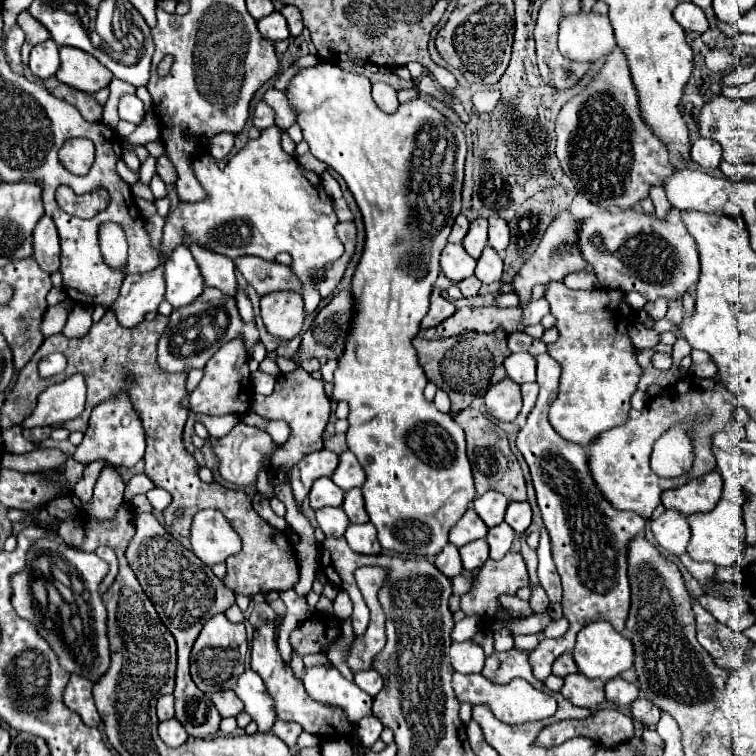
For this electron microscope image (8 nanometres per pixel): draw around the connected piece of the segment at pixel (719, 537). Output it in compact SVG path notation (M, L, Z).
M720 500L716 504L716 508L712 508L710 512L698 512L698 514L688 516L688 524L692 528L692 538L690 538L690 544L686 550L692 560L712 562L714 566L722 566L722 568L736 566L736 562L740 560L740 556L746 548L744 516L742 516L740 506L736 506L728 500Z

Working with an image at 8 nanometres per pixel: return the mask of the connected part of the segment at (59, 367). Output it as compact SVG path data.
M62 354L46 356L46 358L42 358L42 362L38 366L42 378L50 378L54 374L60 374L60 372L64 372L64 368L66 368L66 358Z

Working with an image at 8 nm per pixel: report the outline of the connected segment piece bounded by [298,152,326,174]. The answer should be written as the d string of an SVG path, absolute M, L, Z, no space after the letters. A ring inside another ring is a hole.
M308 152L308 154L304 154L304 156L300 156L300 158L298 158L298 162L300 162L306 170L312 170L312 172L318 172L318 174L326 170L326 164L324 164L324 162L320 162L318 158L314 158L310 152Z

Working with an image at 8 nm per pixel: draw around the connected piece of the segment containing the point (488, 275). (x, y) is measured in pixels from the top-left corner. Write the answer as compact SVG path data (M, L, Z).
M486 246L482 250L482 256L480 260L476 262L476 278L484 284L492 284L492 282L500 282L502 278L502 270L504 270L504 264L502 264L502 258L496 254L496 250L492 250L490 246Z

